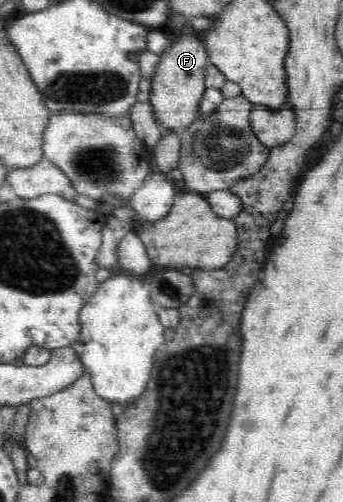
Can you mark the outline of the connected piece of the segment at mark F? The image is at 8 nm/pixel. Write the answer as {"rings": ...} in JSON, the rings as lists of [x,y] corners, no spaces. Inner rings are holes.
{"rings":[[[191,32],[179,35],[176,41],[159,56],[159,66],[151,78],[148,102],[153,107],[156,122],[163,126],[166,132],[187,129],[195,122],[197,115],[200,115],[199,104],[206,91],[205,78],[208,65],[204,44]]]}

